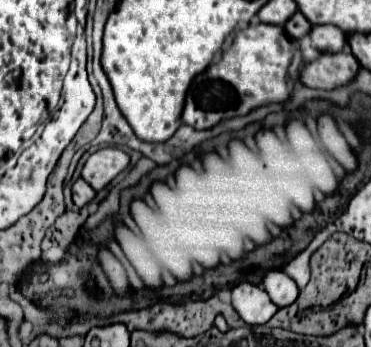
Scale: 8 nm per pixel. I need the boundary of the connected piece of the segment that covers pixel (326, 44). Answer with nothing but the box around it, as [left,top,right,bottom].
[308,25,346,53]

